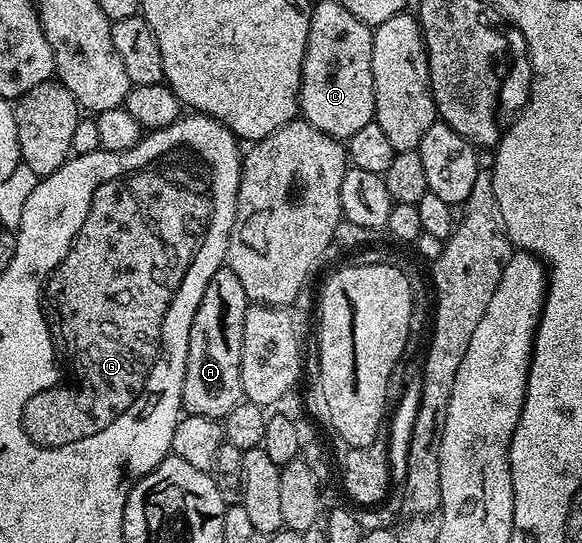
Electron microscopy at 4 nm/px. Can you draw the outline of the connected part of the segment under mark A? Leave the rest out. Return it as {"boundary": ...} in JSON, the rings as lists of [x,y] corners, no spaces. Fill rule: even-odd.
{"boundary":[[[228,265],[218,268],[204,289],[204,297],[194,314],[192,329],[188,337],[188,361],[184,373],[184,389],[182,390],[182,409],[186,415],[199,415],[217,421],[226,418],[234,406],[243,402],[242,394],[242,338],[244,337],[244,317],[248,300],[244,285],[240,285],[240,277]]]}

